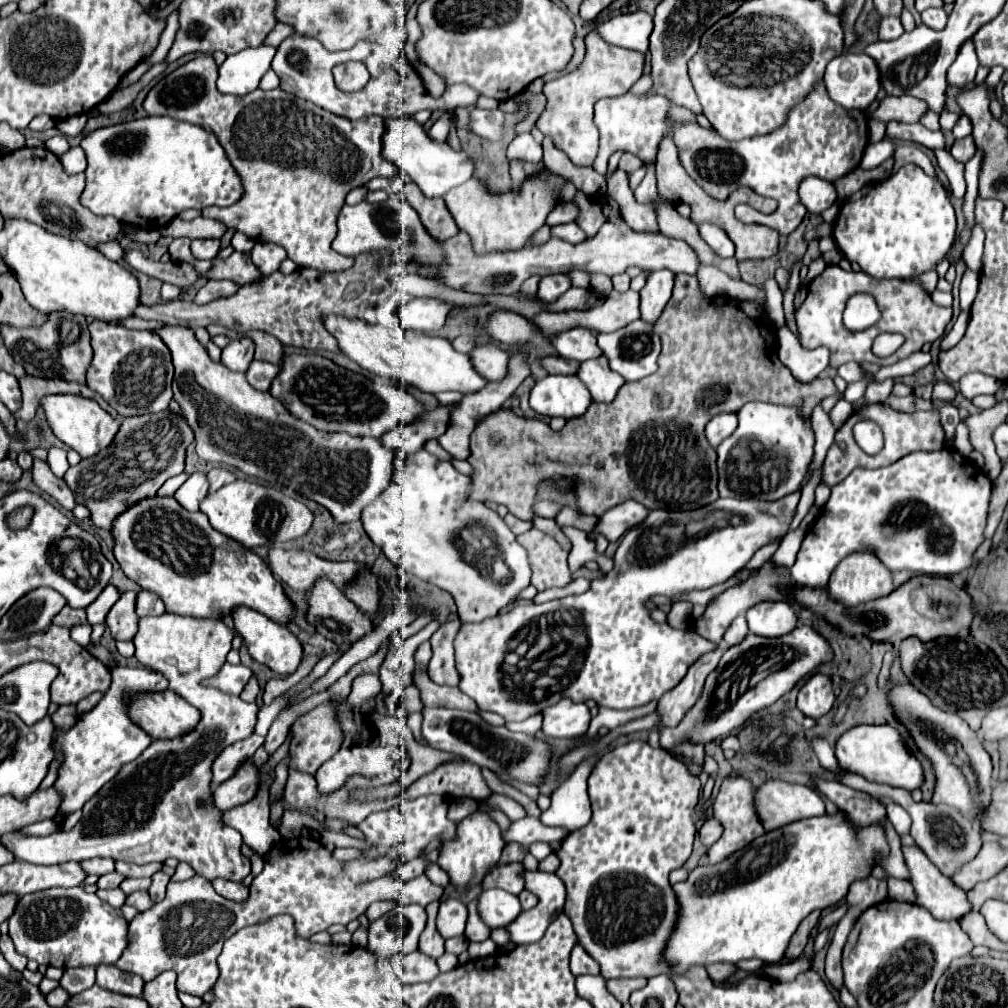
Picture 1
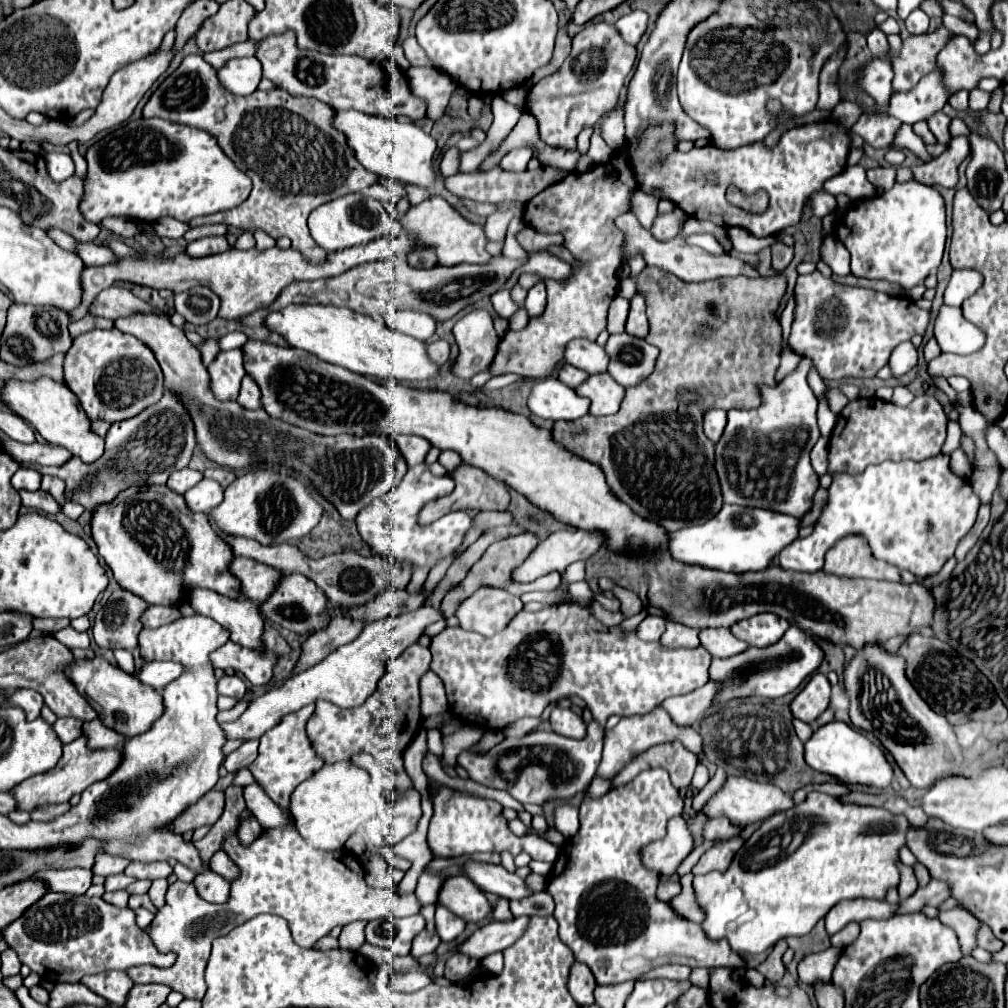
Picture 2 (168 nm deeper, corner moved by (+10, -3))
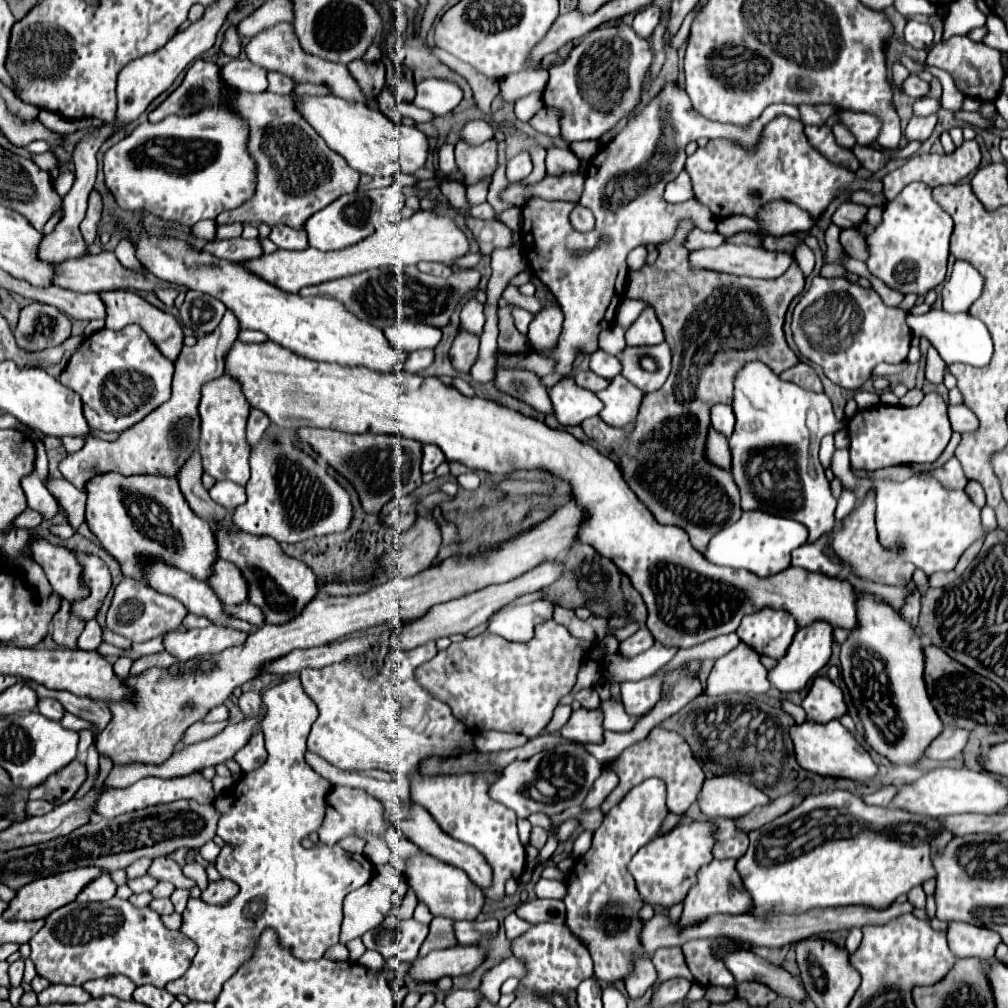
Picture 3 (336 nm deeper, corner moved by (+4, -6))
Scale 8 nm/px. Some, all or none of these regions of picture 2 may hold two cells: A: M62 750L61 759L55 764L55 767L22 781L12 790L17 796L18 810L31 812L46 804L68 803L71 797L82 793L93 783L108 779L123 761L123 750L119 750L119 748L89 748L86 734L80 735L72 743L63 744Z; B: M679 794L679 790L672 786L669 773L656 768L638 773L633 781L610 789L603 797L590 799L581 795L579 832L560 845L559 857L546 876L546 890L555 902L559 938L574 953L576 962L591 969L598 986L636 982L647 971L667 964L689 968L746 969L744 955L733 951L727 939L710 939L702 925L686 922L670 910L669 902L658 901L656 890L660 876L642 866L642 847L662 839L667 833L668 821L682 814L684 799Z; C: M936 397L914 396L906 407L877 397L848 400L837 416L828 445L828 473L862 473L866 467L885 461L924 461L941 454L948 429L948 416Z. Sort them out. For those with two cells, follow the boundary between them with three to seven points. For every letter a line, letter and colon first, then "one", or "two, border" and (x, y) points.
A: one
B: one
C: one

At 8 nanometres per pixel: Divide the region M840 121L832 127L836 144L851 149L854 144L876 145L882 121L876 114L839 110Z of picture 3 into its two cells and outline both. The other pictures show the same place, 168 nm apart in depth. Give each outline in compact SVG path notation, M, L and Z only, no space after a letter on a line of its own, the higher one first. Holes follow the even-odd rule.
M840 109L839 116L841 123L854 134L856 143L876 145L882 127L881 118L876 117L876 114Z
M841 121L832 127L832 132L834 134L836 144L842 146L842 148L851 149L854 144L856 144L854 134L852 134L852 132L848 130L847 126L841 123Z

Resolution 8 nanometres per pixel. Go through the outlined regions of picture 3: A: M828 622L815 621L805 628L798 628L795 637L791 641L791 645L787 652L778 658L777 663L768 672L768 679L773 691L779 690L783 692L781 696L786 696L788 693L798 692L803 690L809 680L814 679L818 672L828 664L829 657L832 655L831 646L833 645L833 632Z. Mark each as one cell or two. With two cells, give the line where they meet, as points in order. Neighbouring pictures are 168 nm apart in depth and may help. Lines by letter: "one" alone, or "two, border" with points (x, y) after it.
A: one

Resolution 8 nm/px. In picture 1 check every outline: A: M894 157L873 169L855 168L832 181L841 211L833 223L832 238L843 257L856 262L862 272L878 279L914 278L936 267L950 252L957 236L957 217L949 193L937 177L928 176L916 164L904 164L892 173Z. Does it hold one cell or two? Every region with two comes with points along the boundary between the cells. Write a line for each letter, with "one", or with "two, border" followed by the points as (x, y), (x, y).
A: two, border (891, 172), (880, 179), (868, 181), (841, 204)

